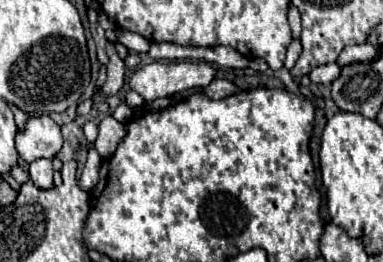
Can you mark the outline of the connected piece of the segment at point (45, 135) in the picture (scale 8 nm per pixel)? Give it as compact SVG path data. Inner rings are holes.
M29 117L25 131L17 133L17 153L23 161L53 159L63 147L59 125L49 117Z

